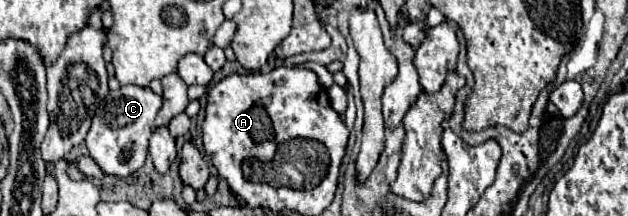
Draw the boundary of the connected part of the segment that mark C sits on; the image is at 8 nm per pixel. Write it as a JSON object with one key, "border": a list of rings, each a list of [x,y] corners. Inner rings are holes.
{"border":[[[123,86],[117,92],[109,92],[105,96],[85,138],[89,156],[99,164],[103,174],[129,176],[143,166],[149,148],[149,136],[153,132],[153,120],[161,108],[161,102],[163,98],[153,94],[151,88],[139,86]]]}

